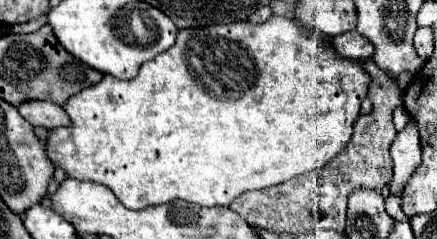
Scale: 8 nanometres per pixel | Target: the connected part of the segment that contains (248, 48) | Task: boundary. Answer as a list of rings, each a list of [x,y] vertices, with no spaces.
[[[271,16],[263,24],[241,20],[223,26],[179,30],[177,42],[169,50],[157,54],[151,62],[145,62],[135,78],[117,80],[115,76],[103,76],[101,82],[95,84],[93,88],[85,88],[79,92],[79,96],[71,96],[69,104],[65,104],[65,112],[69,114],[73,124],[71,128],[51,130],[51,136],[47,140],[47,154],[51,162],[57,162],[67,172],[67,176],[77,180],[93,180],[97,184],[107,186],[117,196],[117,200],[131,210],[173,202],[177,198],[199,206],[229,206],[243,192],[271,188],[309,170],[319,170],[331,158],[345,152],[353,134],[353,124],[359,118],[361,102],[369,94],[369,84],[371,76],[361,66],[361,62],[341,58],[327,38],[315,38],[311,36],[311,32],[305,32],[305,26],[283,16]]]

